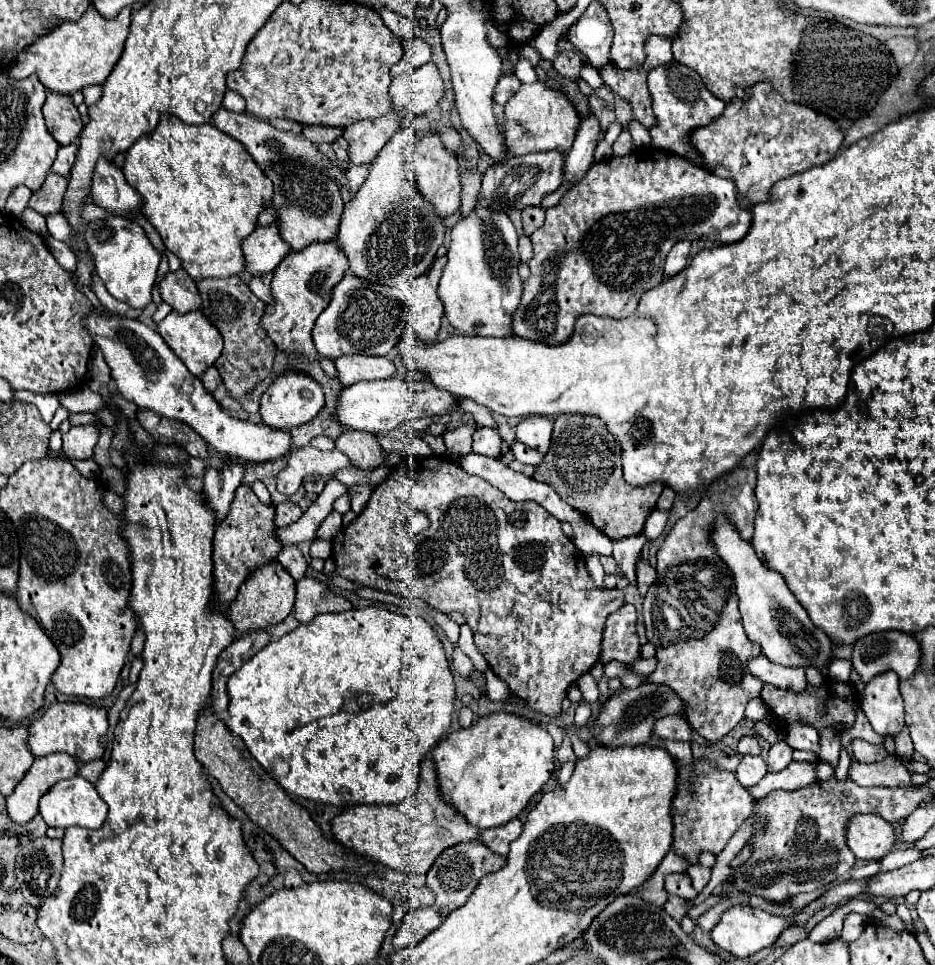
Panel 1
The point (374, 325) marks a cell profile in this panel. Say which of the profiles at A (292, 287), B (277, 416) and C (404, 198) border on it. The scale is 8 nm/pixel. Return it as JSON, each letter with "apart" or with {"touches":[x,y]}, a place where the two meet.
{"A":{"touches":[319,315]},"B":"apart","C":{"touches":[367,281]}}

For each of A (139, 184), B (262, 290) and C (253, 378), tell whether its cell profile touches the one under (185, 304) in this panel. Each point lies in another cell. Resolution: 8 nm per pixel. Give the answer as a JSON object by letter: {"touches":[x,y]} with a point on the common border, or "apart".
{"A":{"touches":[188,274]},"B":"apart","C":{"touches":[199,294]}}

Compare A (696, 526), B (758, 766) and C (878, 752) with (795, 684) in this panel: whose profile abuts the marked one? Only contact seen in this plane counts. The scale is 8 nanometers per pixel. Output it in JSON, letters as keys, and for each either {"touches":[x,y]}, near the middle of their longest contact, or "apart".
{"A":{"touches":[750,671]},"B":"apart","C":"apart"}

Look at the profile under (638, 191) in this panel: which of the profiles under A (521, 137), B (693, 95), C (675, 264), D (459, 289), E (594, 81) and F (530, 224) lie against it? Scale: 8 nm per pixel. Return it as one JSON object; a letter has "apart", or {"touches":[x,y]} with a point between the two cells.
{"A":"apart","B":{"touches":[678,155]},"C":{"touches":[670,250]},"D":{"touches":[516,308]},"E":"apart","F":{"touches":[542,224]}}

